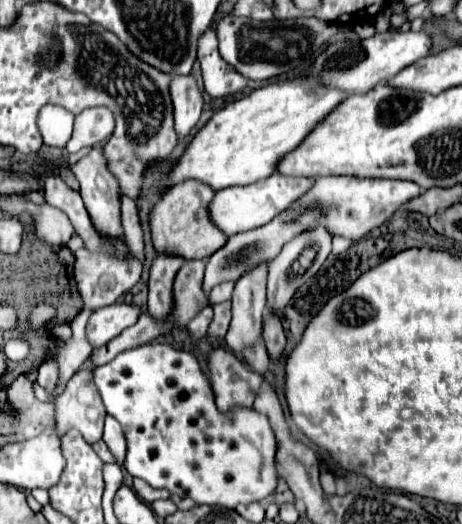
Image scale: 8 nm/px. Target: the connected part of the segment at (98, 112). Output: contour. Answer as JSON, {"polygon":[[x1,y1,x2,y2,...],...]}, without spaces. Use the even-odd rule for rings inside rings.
{"polygon":[[107,107,87,108,75,117,75,129,65,149,77,153,81,147,93,147,105,143,115,127,115,117]]}

